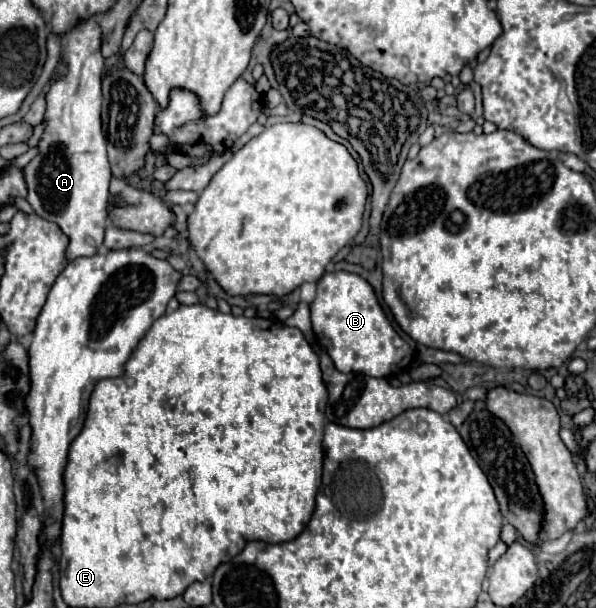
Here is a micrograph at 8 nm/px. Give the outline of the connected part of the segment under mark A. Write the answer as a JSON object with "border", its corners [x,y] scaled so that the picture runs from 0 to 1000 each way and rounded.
{"border":[[[159,30],[136,36],[109,56],[109,79],[102,95],[112,102],[116,118],[92,132],[79,151],[79,207],[65,230],[69,253],[42,276],[42,299],[49,309],[45,332],[59,349],[92,365],[116,391],[109,424],[156,421],[173,401],[183,339],[186,280],[176,250],[176,227],[169,214],[169,46]]]}

